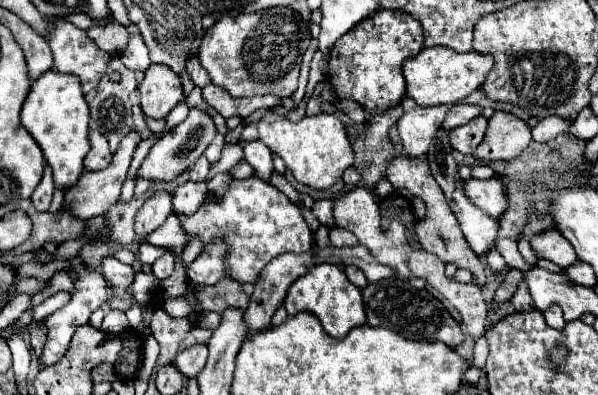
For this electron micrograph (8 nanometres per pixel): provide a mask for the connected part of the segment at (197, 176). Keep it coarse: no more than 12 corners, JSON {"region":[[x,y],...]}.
{"region":[[200,156],[190,168],[190,180],[206,180],[210,170],[208,158]]}

